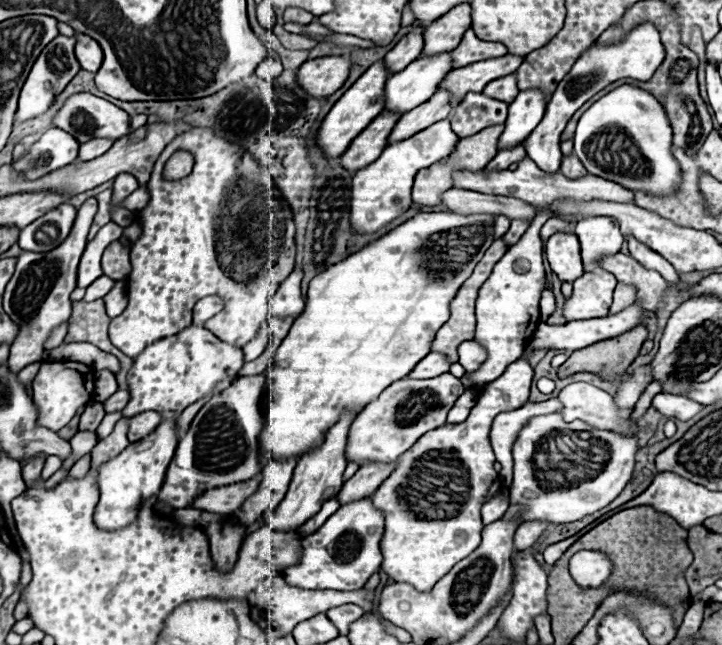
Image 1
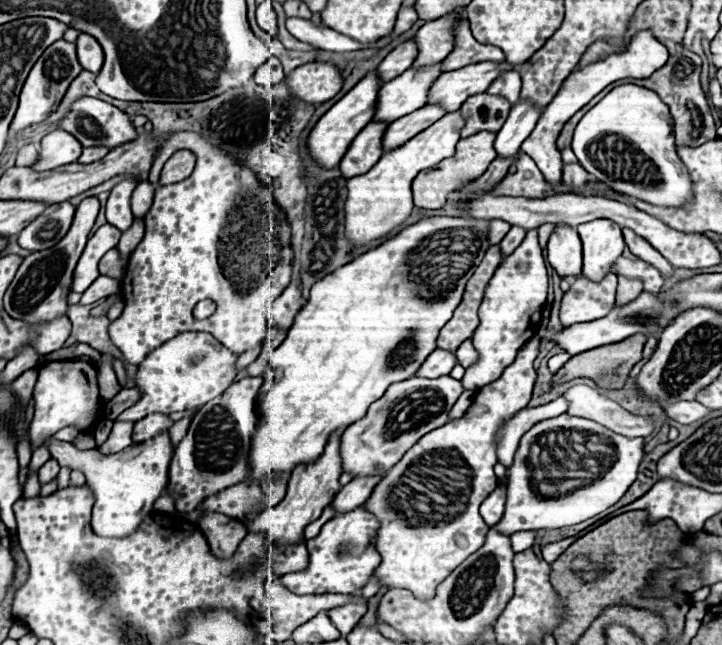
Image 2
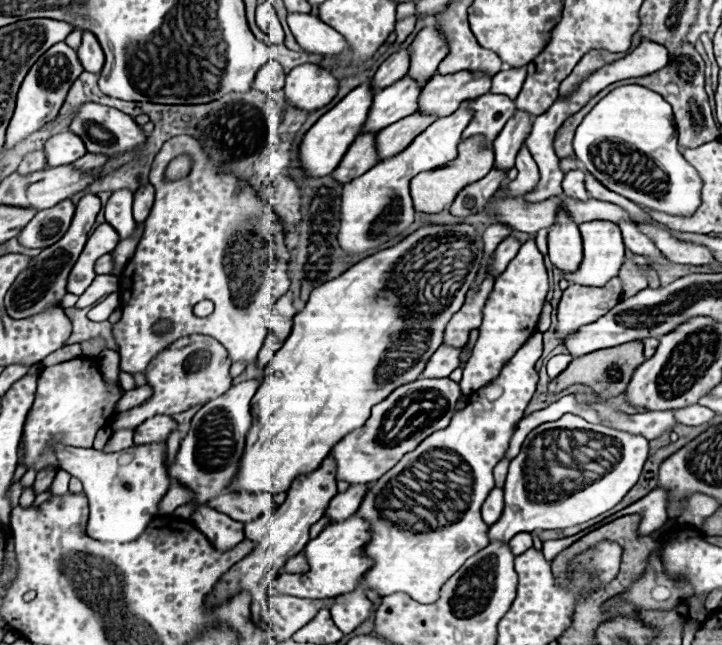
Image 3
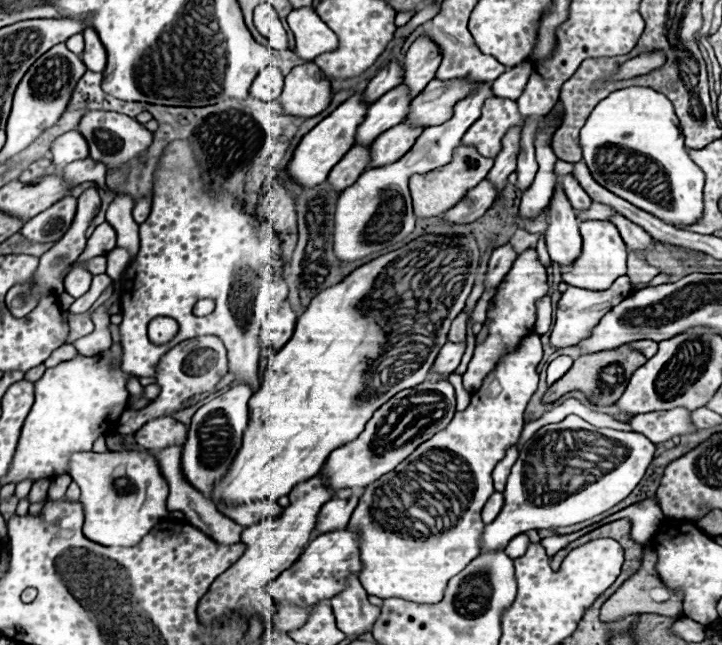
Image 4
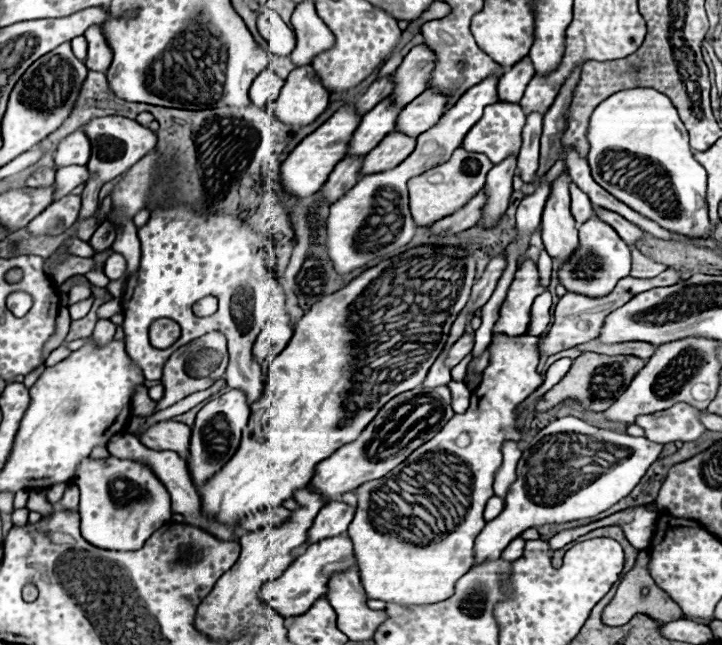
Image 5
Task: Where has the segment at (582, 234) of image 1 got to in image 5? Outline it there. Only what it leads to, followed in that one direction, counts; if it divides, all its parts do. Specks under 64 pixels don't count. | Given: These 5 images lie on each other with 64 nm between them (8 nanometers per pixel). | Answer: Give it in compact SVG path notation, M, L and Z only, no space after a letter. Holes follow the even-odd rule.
M598 218L586 220L580 228L580 246L570 256L568 262L564 262L558 270L560 284L566 286L570 292L580 292L586 296L606 296L612 292L616 282L630 274L630 248L622 238L618 238L616 230L612 226L606 226L606 222Z

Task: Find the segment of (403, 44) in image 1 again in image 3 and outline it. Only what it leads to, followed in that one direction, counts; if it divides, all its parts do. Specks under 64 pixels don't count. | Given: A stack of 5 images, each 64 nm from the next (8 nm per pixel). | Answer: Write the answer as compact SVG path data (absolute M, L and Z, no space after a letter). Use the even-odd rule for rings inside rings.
M402 48L392 56L388 56L372 78L372 90L380 92L382 88L394 84L398 78L402 78L408 72L408 66L410 66L410 48Z

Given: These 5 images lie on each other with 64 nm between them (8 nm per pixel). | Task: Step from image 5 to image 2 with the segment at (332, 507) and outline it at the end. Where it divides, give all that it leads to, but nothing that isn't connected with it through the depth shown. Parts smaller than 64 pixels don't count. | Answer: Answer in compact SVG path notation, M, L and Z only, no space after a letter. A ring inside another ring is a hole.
M376 474L374 478L354 478L352 482L348 482L348 484L334 496L334 500L332 500L334 510L336 510L338 514L342 514L342 512L346 512L346 510L354 510L354 508L362 506L362 504L370 498L374 486L382 480L382 476L384 476L384 474Z

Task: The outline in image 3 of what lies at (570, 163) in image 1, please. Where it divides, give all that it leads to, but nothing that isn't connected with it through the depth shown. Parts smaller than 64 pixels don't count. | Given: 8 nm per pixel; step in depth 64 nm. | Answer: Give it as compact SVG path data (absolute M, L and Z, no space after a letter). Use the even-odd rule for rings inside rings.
M580 168L566 172L564 182L562 182L562 188L564 188L564 194L566 194L566 196L578 198L578 200L590 198L590 194L588 194L586 188L584 188L584 172L582 172Z

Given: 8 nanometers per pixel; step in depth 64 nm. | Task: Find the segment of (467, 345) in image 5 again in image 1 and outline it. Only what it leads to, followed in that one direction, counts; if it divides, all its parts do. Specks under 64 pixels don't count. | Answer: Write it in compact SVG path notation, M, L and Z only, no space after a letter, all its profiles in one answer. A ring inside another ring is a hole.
M430 352L426 358L422 358L422 362L418 362L418 366L414 366L414 370L408 374L408 378L434 378L438 374L444 374L448 372L450 368L450 362L438 354L438 352Z

